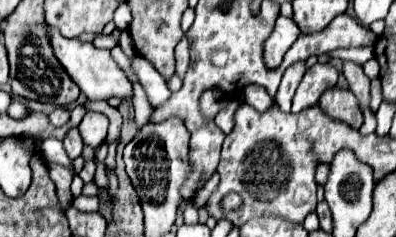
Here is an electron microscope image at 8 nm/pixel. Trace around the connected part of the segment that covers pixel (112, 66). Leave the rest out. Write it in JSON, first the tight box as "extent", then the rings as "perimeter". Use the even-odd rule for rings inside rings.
{"extent":[46,27,132,99],"perimeter":[[[48,27],[46,35],[54,49],[54,57],[60,61],[60,65],[66,69],[66,73],[72,77],[72,81],[80,87],[80,91],[88,99],[108,99],[108,97],[130,99],[132,97],[132,83],[118,69],[110,51],[96,49],[92,43],[82,43],[80,39],[66,39],[60,35],[60,31],[56,31],[52,27]]]}

